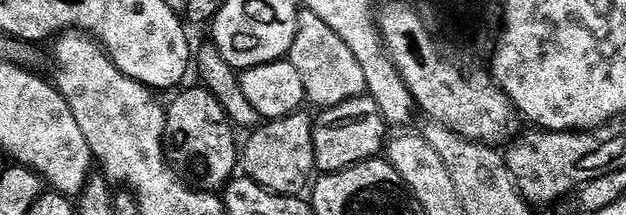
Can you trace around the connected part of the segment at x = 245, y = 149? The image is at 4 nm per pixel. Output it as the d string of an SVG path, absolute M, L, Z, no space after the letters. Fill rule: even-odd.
M297 111L286 115L277 121L268 121L247 134L248 142L242 145L242 173L249 177L254 183L258 183L269 193L282 193L285 195L296 195L301 191L304 184L307 186L313 180L312 173L316 169L314 159L314 145L312 143L313 114L305 111Z

